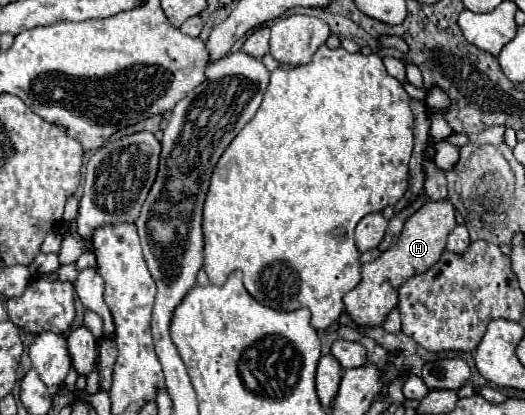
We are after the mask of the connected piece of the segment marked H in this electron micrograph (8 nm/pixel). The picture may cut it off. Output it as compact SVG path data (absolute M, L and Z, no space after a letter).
M426 201L406 223L394 247L384 251L376 261L362 265L362 281L344 297L346 315L360 327L380 327L388 313L398 307L400 285L410 277L428 271L446 249L446 237L454 229L454 207L446 201Z

